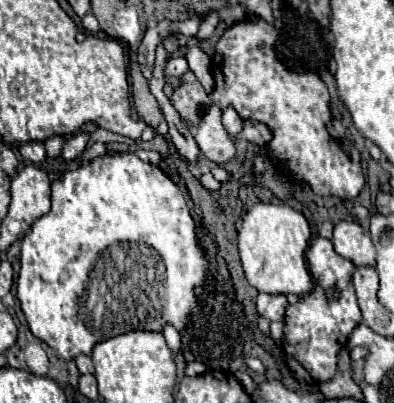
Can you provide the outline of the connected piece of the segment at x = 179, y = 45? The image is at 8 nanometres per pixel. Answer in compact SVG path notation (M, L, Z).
M173 32L167 38L163 38L163 48L169 52L169 56L185 56L187 42L189 42L189 36Z

